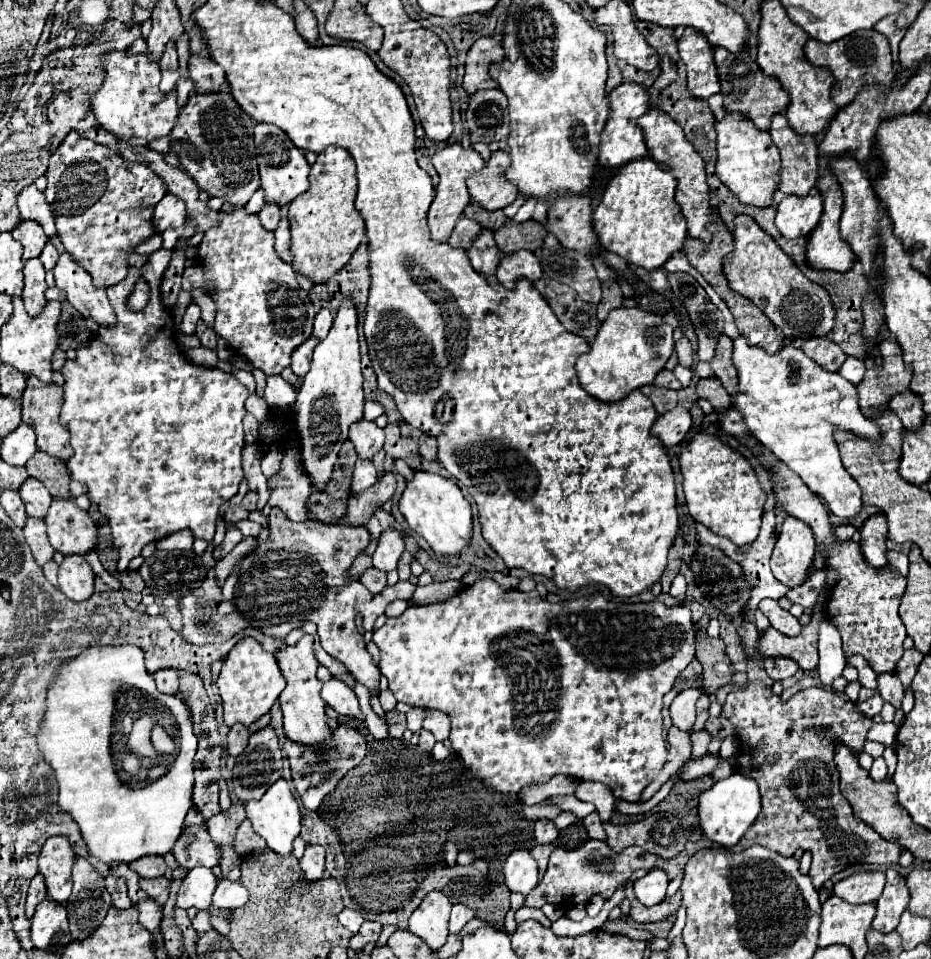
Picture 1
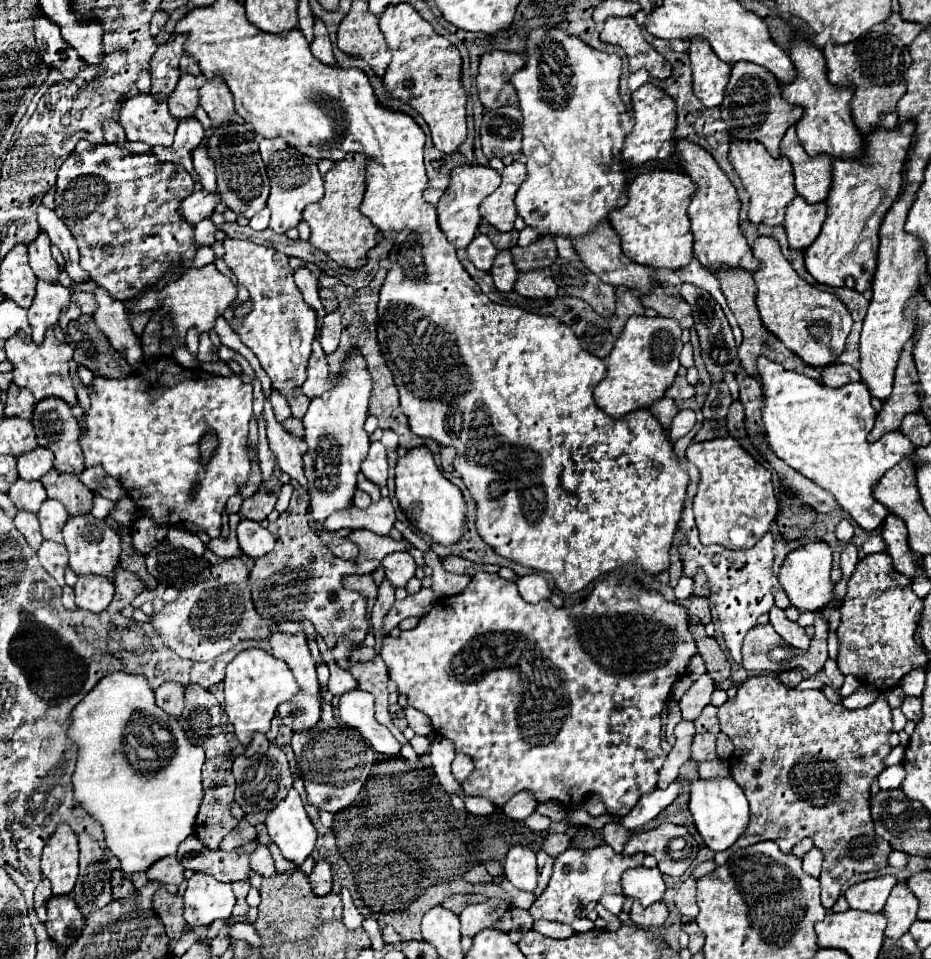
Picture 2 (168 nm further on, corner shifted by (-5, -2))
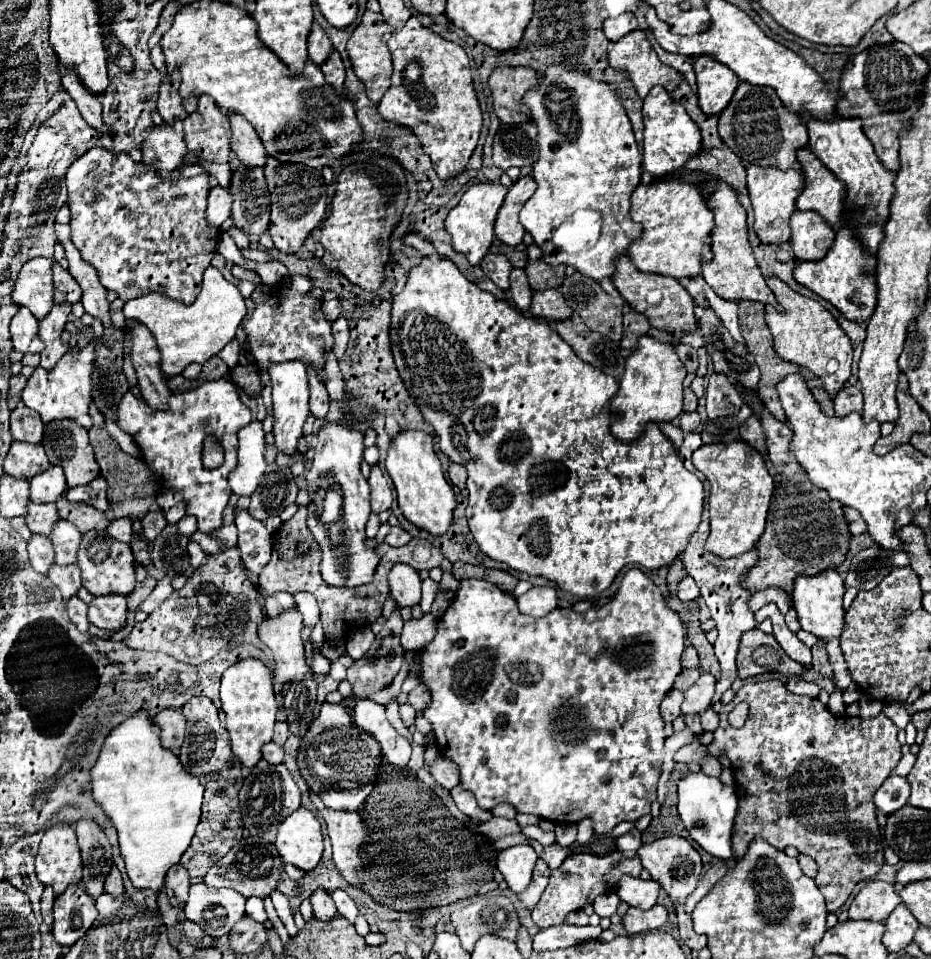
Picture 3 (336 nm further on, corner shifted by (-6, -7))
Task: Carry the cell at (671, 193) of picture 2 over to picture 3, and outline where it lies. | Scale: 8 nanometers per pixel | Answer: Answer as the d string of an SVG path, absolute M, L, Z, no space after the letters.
M685 182L639 184L631 196L631 216L643 224L643 238L629 250L629 258L641 272L693 278L701 274L701 264L713 258L711 232L715 230L713 212L707 208L699 190Z

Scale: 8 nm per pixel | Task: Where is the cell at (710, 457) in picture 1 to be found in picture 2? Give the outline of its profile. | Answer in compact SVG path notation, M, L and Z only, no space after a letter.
M734 437L692 443L686 459L698 467L700 483L694 497L694 517L704 545L724 545L726 549L750 549L776 517L778 501L774 497L772 473L748 455Z

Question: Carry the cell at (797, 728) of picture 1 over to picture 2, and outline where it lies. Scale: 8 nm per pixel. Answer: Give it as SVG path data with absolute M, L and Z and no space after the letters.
M758 675L744 681L738 687L736 697L728 699L718 709L718 721L722 731L732 739L734 753L730 757L732 779L742 785L750 801L750 825L746 833L726 851L716 853L716 863L722 865L738 847L754 845L762 839L776 841L782 853L790 853L792 847L810 837L814 845L824 853L820 887L822 905L830 909L840 887L856 873L882 871L888 867L888 855L892 853L890 843L874 833L870 819L870 783L884 769L884 757L890 751L888 733L892 731L892 715L884 697L862 709L846 709L842 703L832 703L822 691L796 691L784 687L772 675Z

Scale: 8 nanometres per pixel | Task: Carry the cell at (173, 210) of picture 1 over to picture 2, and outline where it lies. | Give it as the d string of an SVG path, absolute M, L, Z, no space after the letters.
M198 189L192 195L188 195L186 199L182 199L180 213L186 219L186 223L196 225L214 213L214 207L218 201L220 201L218 193L206 193L206 191Z

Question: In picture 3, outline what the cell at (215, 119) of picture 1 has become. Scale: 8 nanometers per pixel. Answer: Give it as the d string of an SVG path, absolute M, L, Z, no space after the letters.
M263 170L235 172L229 190L235 198L231 212L235 226L245 234L263 234L269 228L271 212L271 196Z

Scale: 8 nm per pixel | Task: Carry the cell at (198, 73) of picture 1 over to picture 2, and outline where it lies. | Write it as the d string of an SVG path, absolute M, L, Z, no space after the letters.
M206 79L206 83L200 87L200 105L212 119L212 125L222 125L226 121L234 121L234 101L232 93L224 79Z

